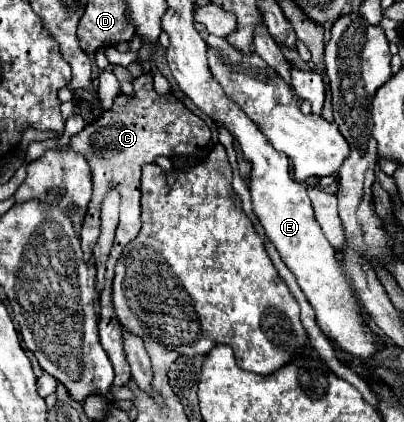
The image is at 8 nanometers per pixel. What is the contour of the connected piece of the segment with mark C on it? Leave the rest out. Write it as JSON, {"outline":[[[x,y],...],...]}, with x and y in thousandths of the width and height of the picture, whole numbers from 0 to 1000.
{"outline":[[[354,173],[329,187],[329,225],[295,220],[295,230],[280,239],[275,263],[255,263],[230,291],[220,291],[210,306],[200,306],[186,325],[176,325],[176,348],[200,363],[230,410],[230,472],[220,476],[210,524],[200,538],[200,585],[210,600],[210,614],[225,609],[225,595],[235,585],[235,571],[245,562],[245,486],[260,467],[260,457],[280,443],[300,457],[300,505],[295,505],[295,533],[285,543],[285,566],[270,595],[265,614],[265,642],[260,642],[260,685],[250,694],[250,756],[245,756],[245,799],[250,818],[265,832],[280,870],[285,870],[285,912],[309,912],[324,893],[319,865],[304,841],[304,803],[300,803],[300,770],[285,751],[280,713],[275,713],[275,671],[280,671],[280,637],[285,623],[304,595],[304,585],[339,562],[349,543],[349,486],[344,486],[344,419],[349,396],[359,386],[384,386],[384,372],[408,367],[423,372],[446,367],[455,372],[490,372],[495,360],[517,339],[522,310],[502,282],[453,254],[443,235],[428,225],[389,225],[379,211],[379,173]]]}

